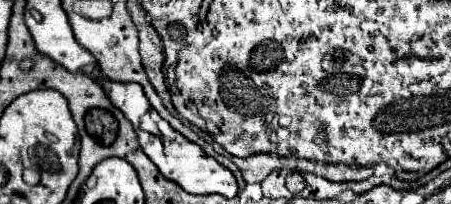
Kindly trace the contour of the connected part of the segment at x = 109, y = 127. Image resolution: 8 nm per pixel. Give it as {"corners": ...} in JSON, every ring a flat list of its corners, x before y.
{"corners":[[93,109,85,115,85,125,87,125,87,133,99,141,99,145,109,147,113,143,113,139,117,137,117,121,113,119,111,113,103,111,103,109]]}

